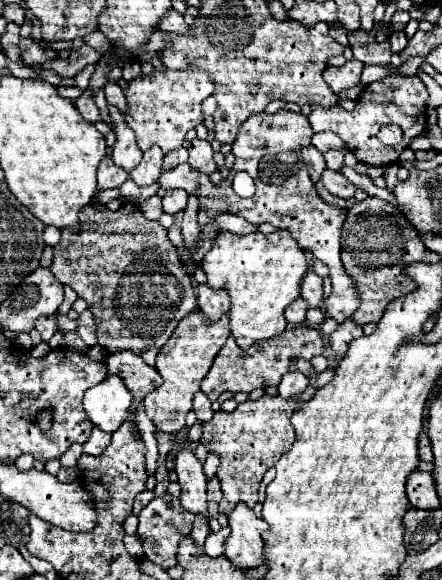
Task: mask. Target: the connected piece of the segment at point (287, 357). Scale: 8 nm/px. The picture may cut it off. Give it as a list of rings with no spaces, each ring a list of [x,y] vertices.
[[[297,327],[289,333],[289,337],[273,337],[273,339],[261,341],[261,343],[255,343],[247,351],[239,349],[235,339],[229,337],[225,347],[219,351],[217,359],[213,361],[213,367],[209,369],[209,375],[205,375],[205,379],[201,381],[201,391],[211,401],[217,401],[217,397],[223,391],[251,393],[257,387],[277,385],[281,381],[281,377],[289,371],[301,371],[303,375],[309,377],[311,373],[315,373],[309,361],[315,355],[321,355],[321,353],[323,353],[323,339],[321,339],[319,331],[309,329],[309,327]]]

